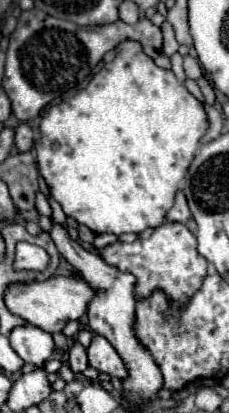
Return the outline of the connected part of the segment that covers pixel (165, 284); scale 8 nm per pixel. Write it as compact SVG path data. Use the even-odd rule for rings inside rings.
M163 223L145 241L113 243L99 253L109 265L115 265L117 269L129 271L137 277L137 299L145 299L155 289L161 289L171 297L173 303L183 303L201 287L203 277L207 275L207 259L199 255L195 235L183 223Z

